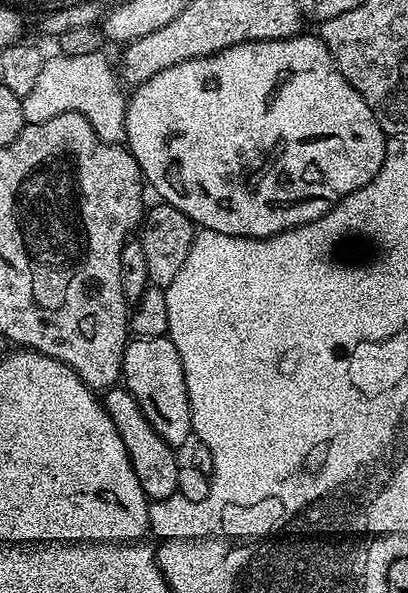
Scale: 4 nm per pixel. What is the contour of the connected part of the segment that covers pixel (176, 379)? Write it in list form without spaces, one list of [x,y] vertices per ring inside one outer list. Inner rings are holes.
[[[137,336],[129,339],[124,351],[123,387],[138,402],[142,414],[146,414],[146,422],[154,426],[154,430],[166,443],[179,446],[193,439],[192,411],[190,398],[186,390],[186,378],[182,370],[182,358],[178,358],[178,350],[174,342],[167,336],[146,338]]]

